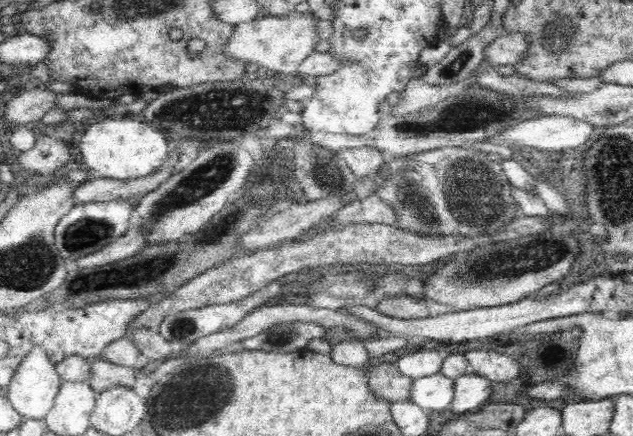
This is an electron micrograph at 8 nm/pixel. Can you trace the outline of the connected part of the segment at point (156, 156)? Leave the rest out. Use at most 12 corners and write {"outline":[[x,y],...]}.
{"outline":[[133,115],[96,120],[84,170],[120,180],[156,172],[166,132]]}

